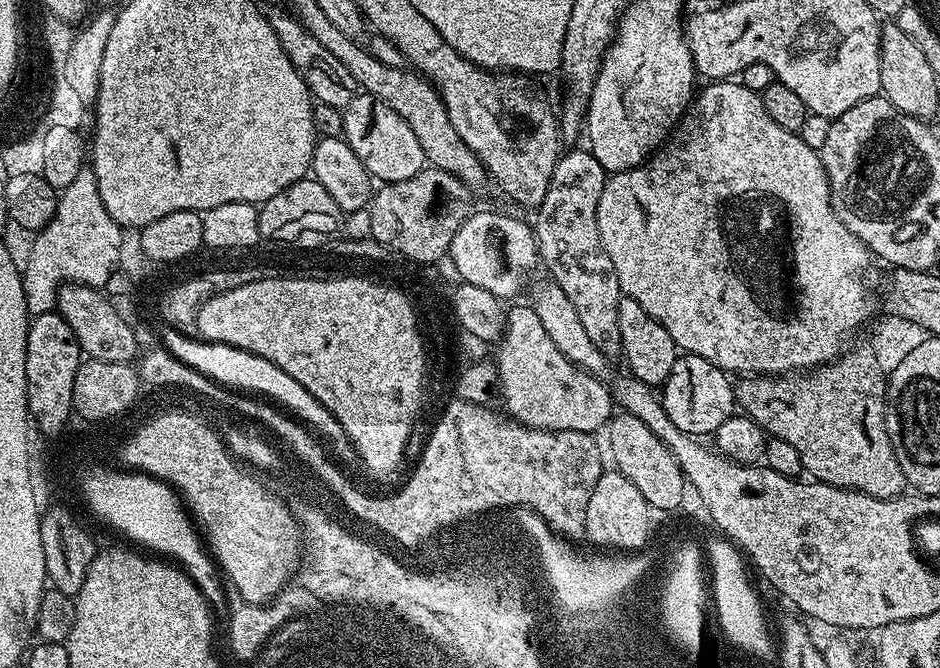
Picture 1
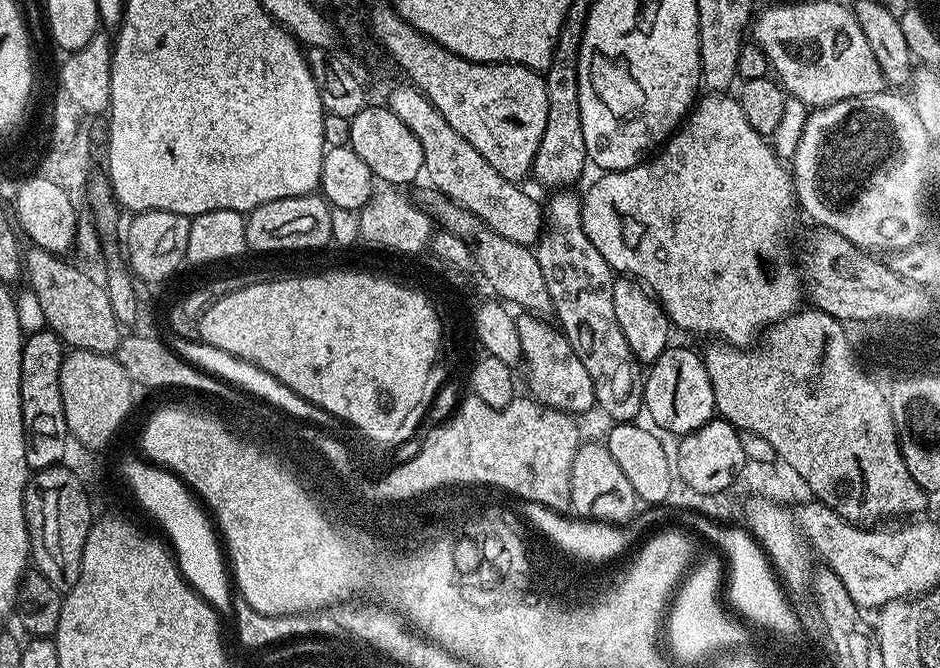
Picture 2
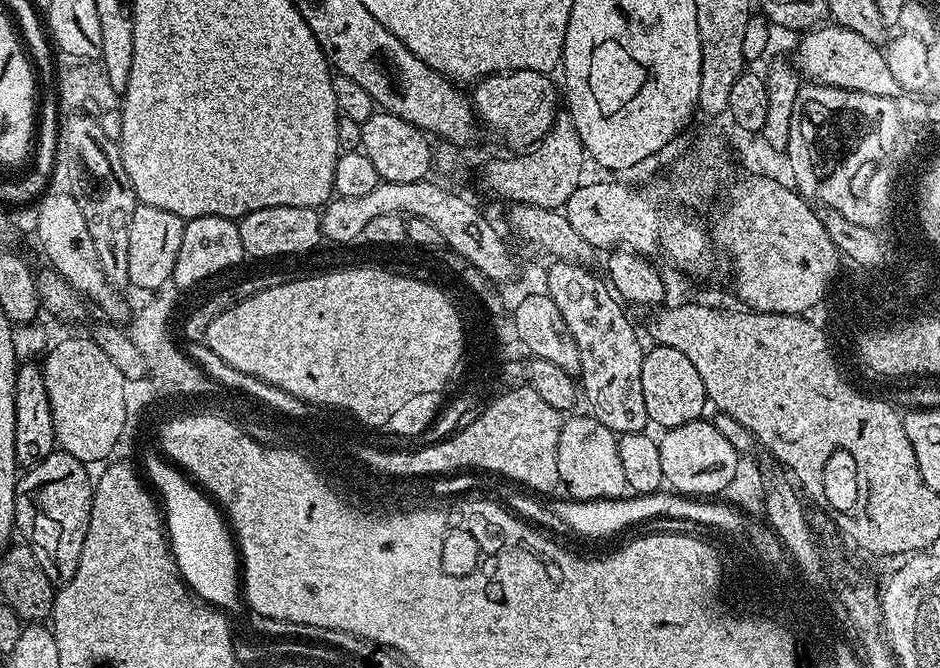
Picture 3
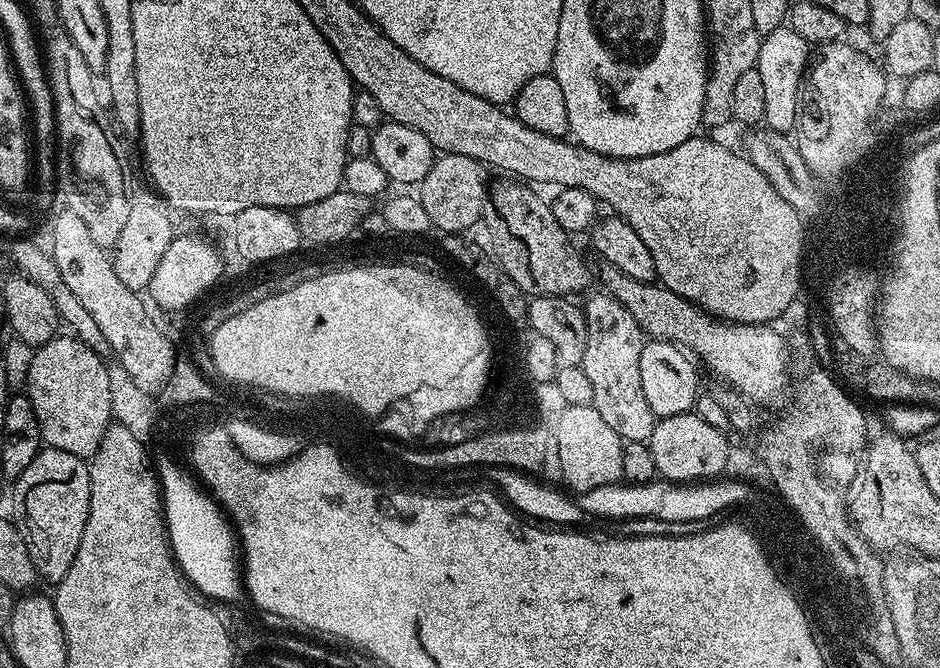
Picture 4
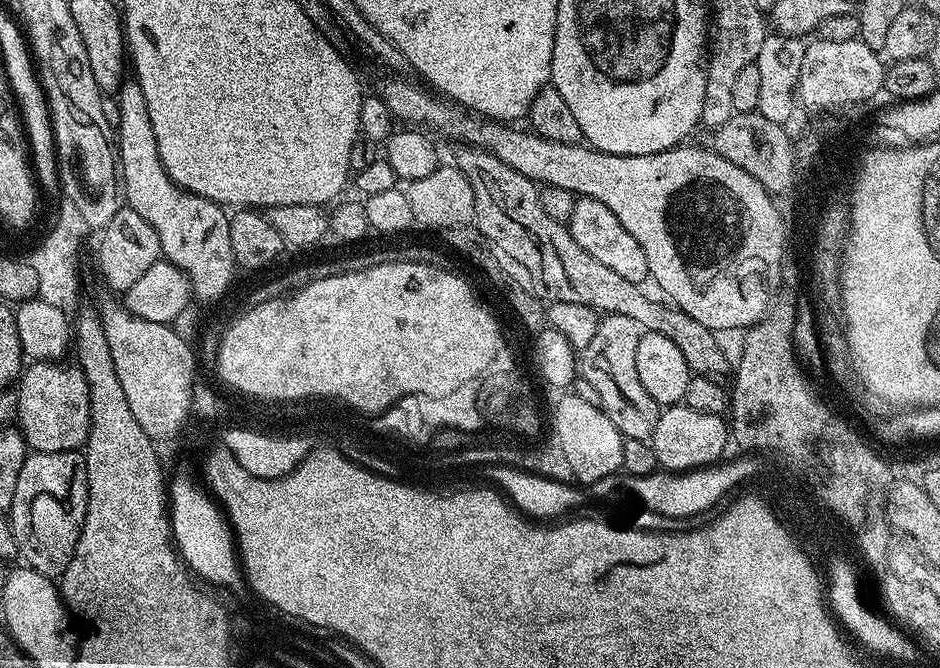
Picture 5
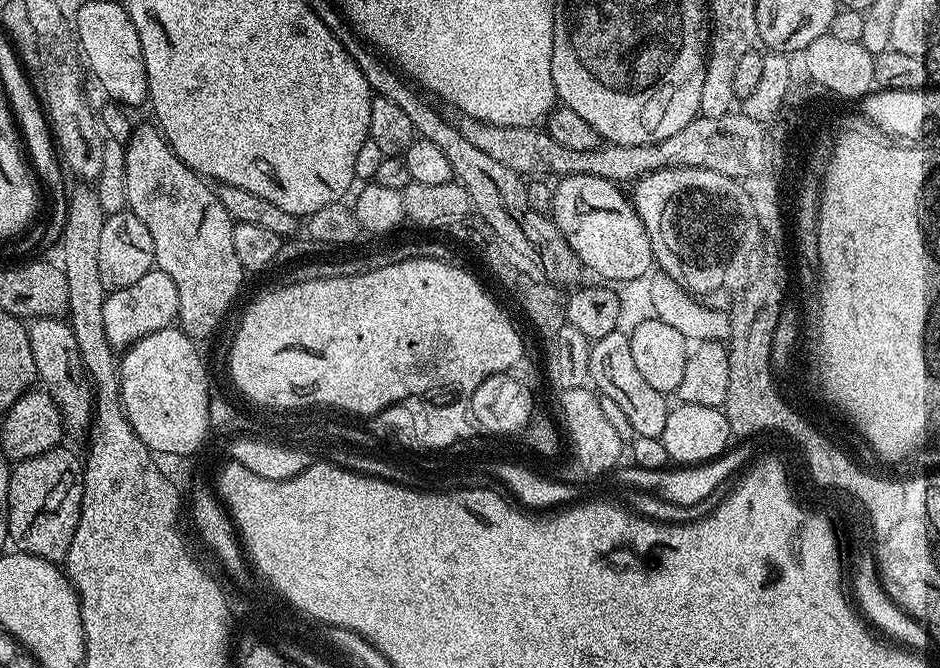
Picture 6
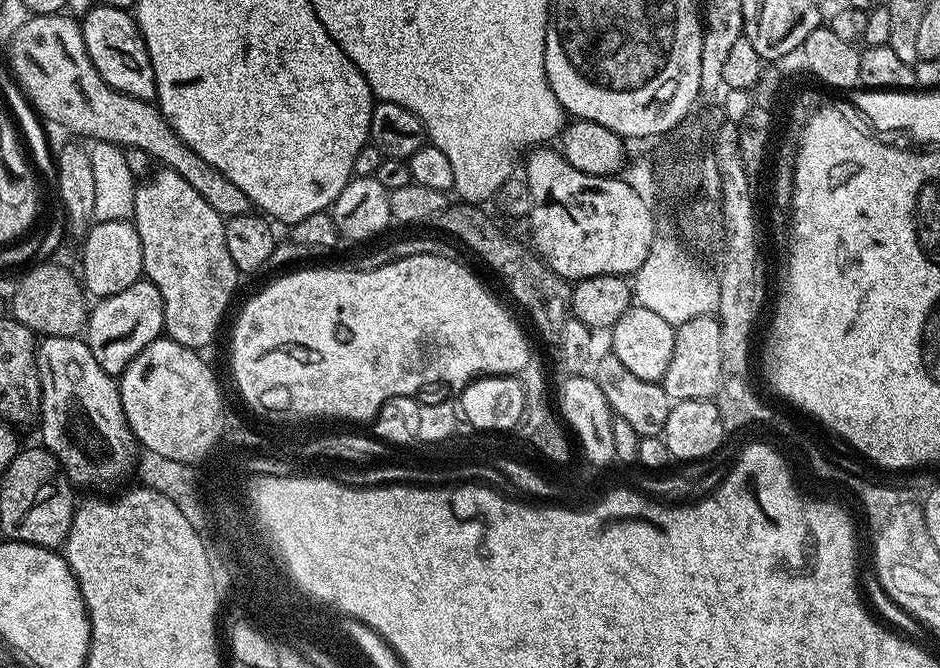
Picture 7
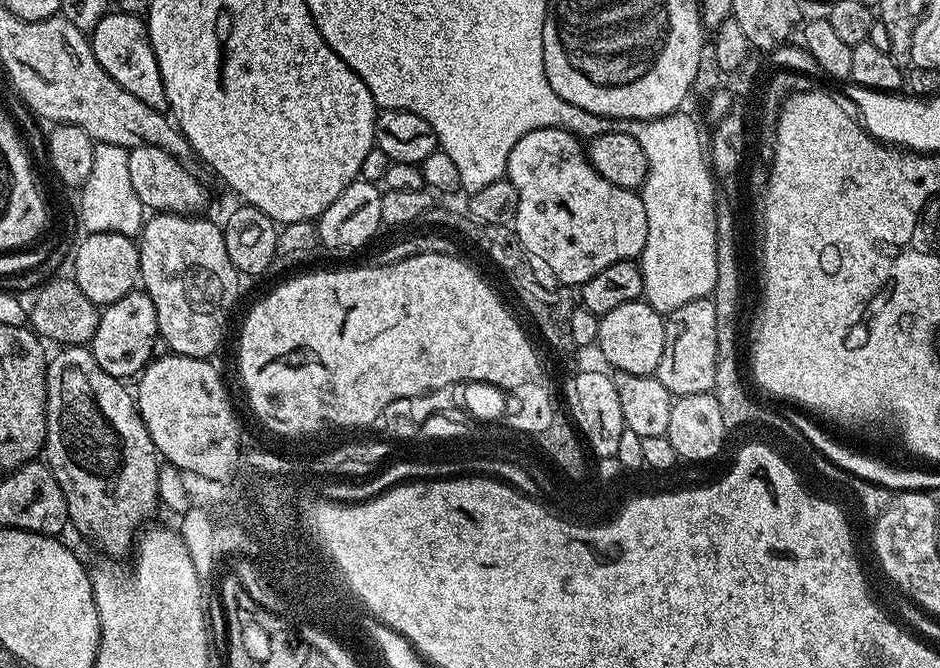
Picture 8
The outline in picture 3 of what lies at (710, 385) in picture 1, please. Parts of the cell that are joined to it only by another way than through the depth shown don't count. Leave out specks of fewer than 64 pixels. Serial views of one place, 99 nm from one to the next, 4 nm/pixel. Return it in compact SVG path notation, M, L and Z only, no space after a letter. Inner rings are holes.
M652 346L644 353L642 362L642 399L646 401L646 414L660 430L682 426L705 415L706 397L702 378L694 370L690 358L670 346Z

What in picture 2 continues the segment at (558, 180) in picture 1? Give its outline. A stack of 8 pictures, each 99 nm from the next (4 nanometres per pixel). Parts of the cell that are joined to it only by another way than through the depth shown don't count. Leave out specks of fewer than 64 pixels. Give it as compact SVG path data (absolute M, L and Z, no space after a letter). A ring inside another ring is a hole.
M556 190L551 193L552 196L546 200L546 227L535 245L534 251L538 258L538 266L542 266L542 278L546 278L546 290L550 290L550 298L552 299L552 307L558 321L558 327L564 333L564 337L570 342L570 346L574 350L574 354L578 354L578 358L582 362L582 366L586 366L586 374L590 374L590 382L594 382L594 394L596 395L596 403L599 411L604 411L612 422L635 421L636 415L641 415L644 406L644 378L645 373L642 371L642 365L637 360L634 353L630 350L630 342L626 342L626 334L622 334L622 326L618 326L618 318L614 314L614 290L612 289L612 281L614 273L611 266L606 262L606 258L602 258L602 254L598 254L594 242L590 242L590 238L586 238L586 230L582 226L582 200L579 195L575 196L572 190Z

